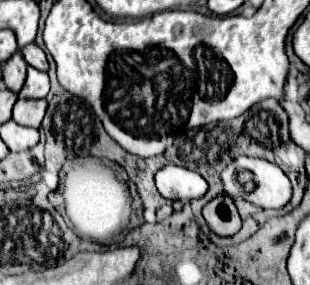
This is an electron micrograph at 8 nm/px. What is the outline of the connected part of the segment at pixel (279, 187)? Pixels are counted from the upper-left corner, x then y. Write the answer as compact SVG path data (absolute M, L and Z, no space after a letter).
M237 157L231 161L231 165L223 171L223 183L225 191L229 195L243 197L245 201L251 201L253 205L259 205L263 209L281 209L291 201L291 181L289 177L277 167L275 163L269 163L265 159L255 159L255 157Z

